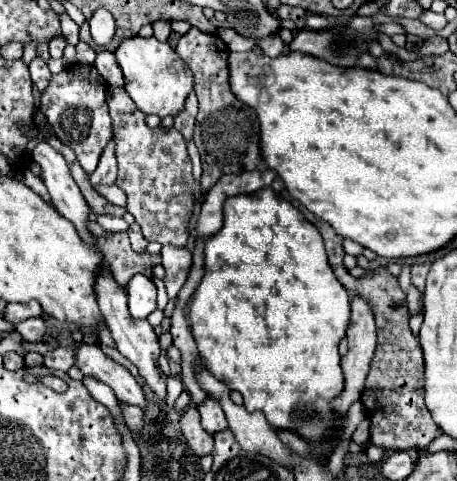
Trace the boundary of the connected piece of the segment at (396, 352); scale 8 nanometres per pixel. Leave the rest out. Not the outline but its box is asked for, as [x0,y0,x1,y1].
[301,210,441,452]

